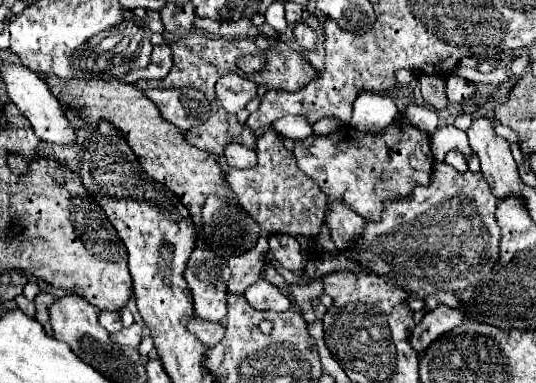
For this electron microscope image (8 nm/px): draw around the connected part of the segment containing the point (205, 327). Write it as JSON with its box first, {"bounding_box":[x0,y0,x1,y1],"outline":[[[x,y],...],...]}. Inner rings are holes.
{"bounding_box":[187,318,225,346],"outline":[[[191,318],[187,324],[187,330],[193,332],[193,336],[203,342],[205,346],[213,346],[217,344],[217,340],[221,340],[221,336],[225,334],[225,326],[217,324],[217,322],[209,322],[209,320],[201,320],[201,318]]]}

